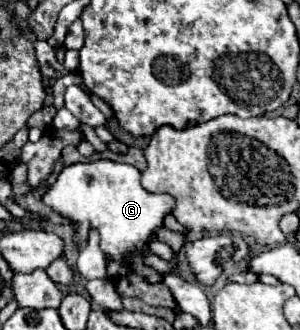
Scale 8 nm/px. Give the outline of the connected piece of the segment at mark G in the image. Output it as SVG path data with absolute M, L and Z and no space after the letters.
M97 160L87 164L73 164L63 168L57 182L45 192L43 202L47 202L55 212L75 220L75 244L83 246L87 240L89 226L101 232L103 252L129 264L135 252L145 246L153 232L163 224L163 216L171 212L173 198L169 194L149 194L139 184L141 172L129 164L119 164L111 160Z

